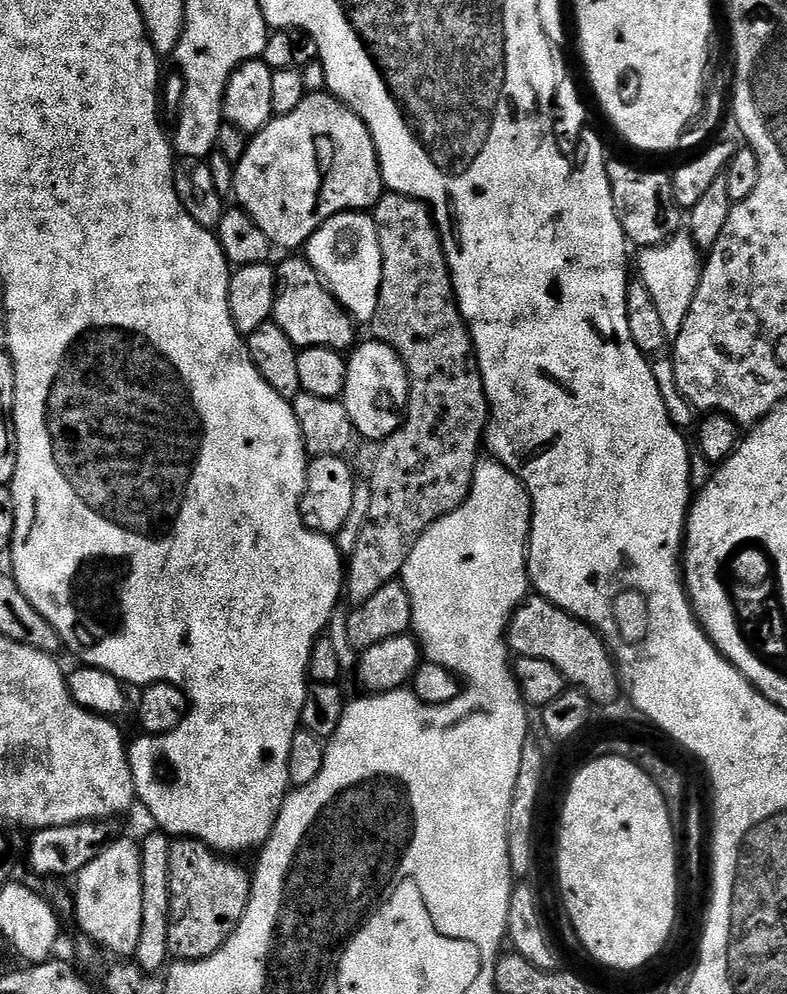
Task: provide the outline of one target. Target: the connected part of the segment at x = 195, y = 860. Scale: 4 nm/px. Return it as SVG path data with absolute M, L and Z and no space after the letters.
M176 838L172 840L170 846L170 942L168 943L168 955L180 962L191 962L194 960L205 960L208 956L213 956L219 948L232 937L232 932L238 926L238 922L242 918L242 914L248 905L248 899L252 893L252 877L253 873L248 872L240 864L235 864L235 859L225 858L219 852L213 852L207 848L201 840L191 838Z

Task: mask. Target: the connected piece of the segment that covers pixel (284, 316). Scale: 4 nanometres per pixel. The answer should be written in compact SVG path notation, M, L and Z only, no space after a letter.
M292 254L276 268L276 301L272 311L272 320L290 338L290 342L301 348L333 348L344 354L357 343L357 325L345 312L331 292L324 287L307 259Z

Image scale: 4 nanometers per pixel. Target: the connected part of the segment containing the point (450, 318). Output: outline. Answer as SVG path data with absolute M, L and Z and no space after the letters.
M385 191L371 209L382 246L382 286L378 290L378 310L370 325L371 335L388 344L402 358L408 375L408 406L398 430L379 445L372 477L366 480L370 494L368 520L362 526L357 545L346 560L344 591L349 605L366 602L382 586L393 583L403 573L404 563L418 538L447 512L458 510L472 489L474 470L488 431L488 399L468 323L462 318L452 289L448 259L427 204L413 196Z

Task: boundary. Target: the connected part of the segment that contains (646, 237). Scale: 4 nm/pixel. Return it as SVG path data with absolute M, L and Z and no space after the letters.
M612 158L608 161L608 177L618 222L622 222L622 230L637 249L656 248L681 231L682 209L674 198L672 178L667 171L643 172Z

